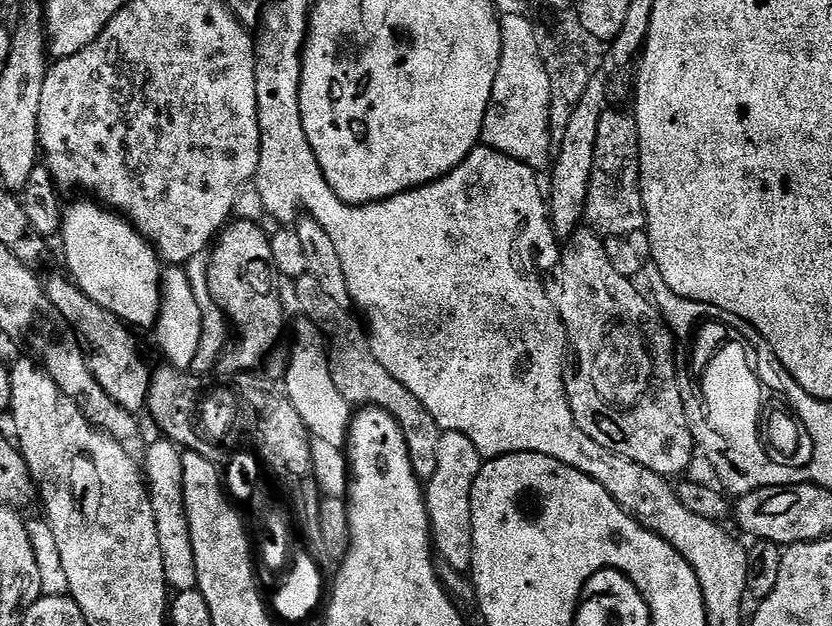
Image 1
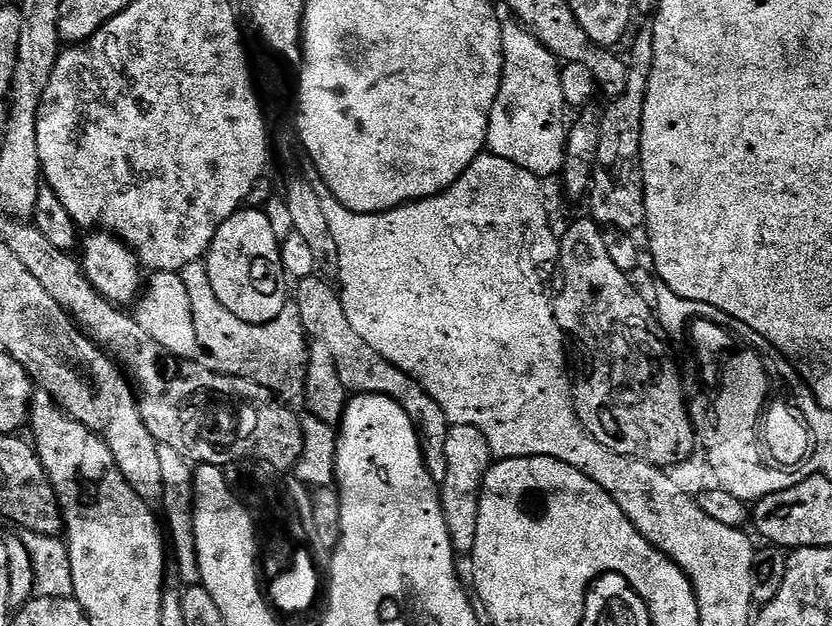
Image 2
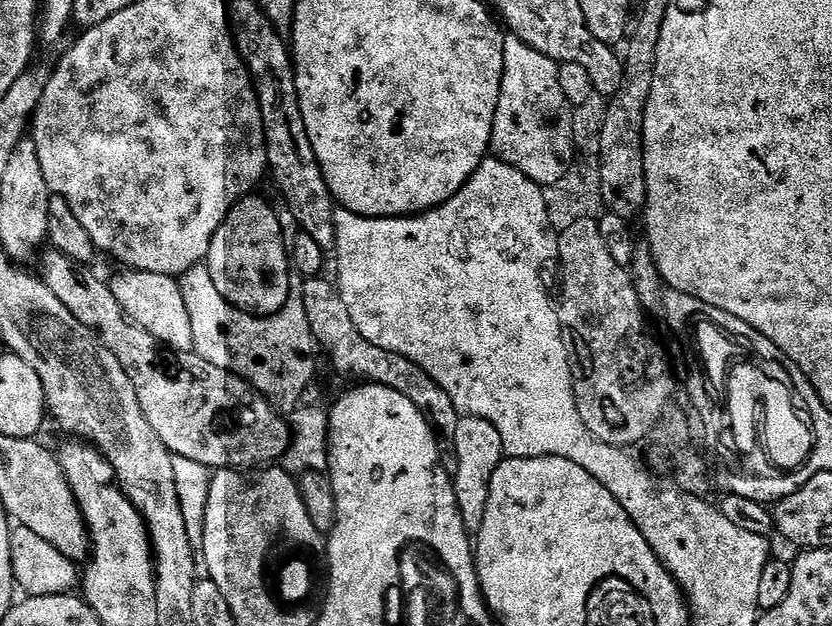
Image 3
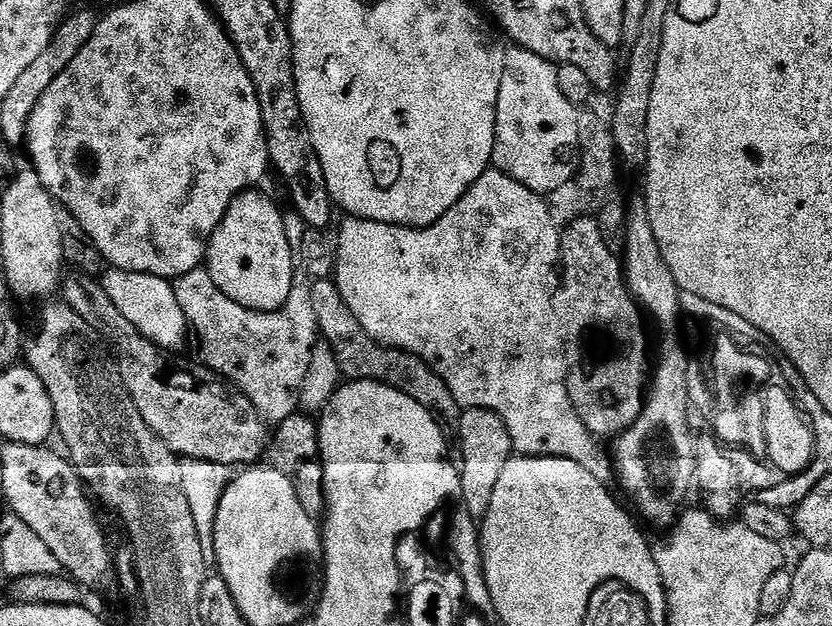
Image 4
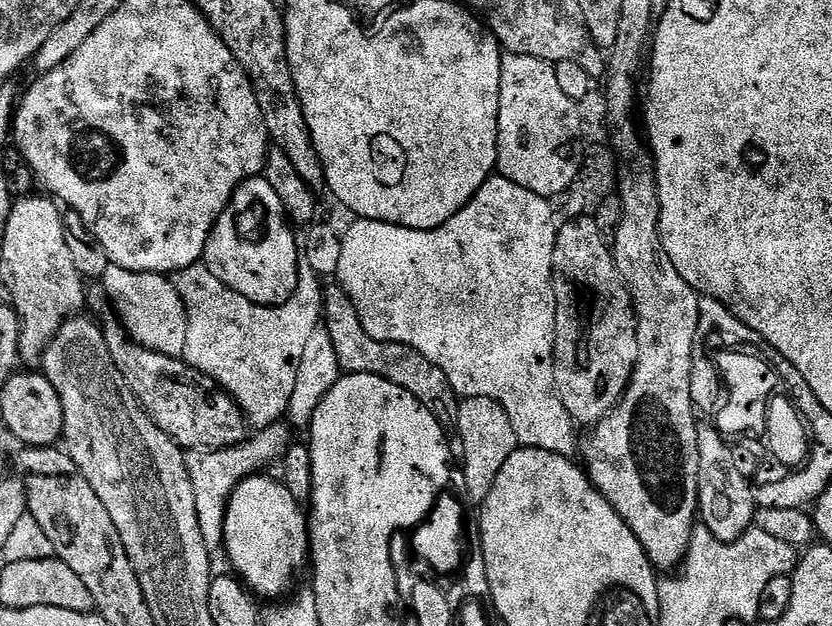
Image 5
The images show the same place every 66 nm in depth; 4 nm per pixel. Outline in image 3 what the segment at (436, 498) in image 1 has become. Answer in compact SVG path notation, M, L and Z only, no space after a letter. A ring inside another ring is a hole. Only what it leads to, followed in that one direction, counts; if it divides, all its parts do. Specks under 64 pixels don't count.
M461 416L458 430L450 437L450 444L456 447L456 476L454 472L454 491L456 494L455 511L460 511L458 520L464 524L465 533L480 531L482 518L486 518L486 502L490 498L490 482L494 470L498 470L501 460L505 459L502 438L498 430L486 418Z

